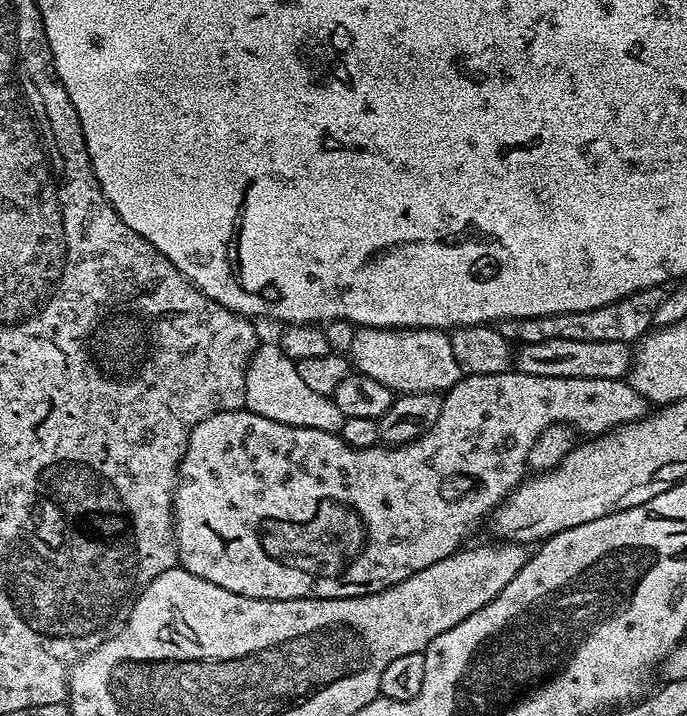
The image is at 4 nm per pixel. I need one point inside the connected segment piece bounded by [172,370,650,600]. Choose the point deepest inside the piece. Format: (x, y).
(275, 512)

